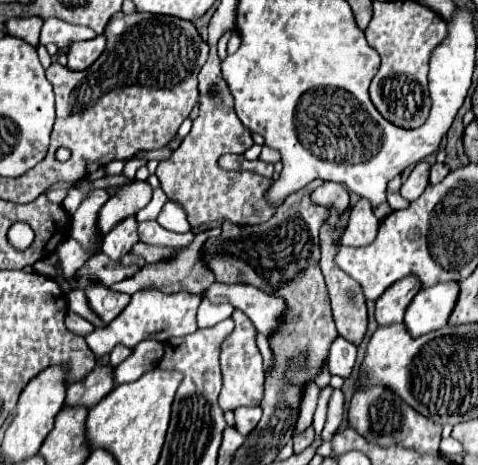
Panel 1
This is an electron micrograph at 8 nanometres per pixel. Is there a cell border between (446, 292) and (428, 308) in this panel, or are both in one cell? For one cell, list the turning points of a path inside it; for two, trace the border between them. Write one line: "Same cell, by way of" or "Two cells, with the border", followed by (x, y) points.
Same cell, by way of (437, 302)

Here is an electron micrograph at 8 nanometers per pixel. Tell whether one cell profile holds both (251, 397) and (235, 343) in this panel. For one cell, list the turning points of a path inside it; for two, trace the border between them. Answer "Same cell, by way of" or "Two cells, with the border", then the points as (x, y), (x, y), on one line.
Same cell, by way of (242, 370)

